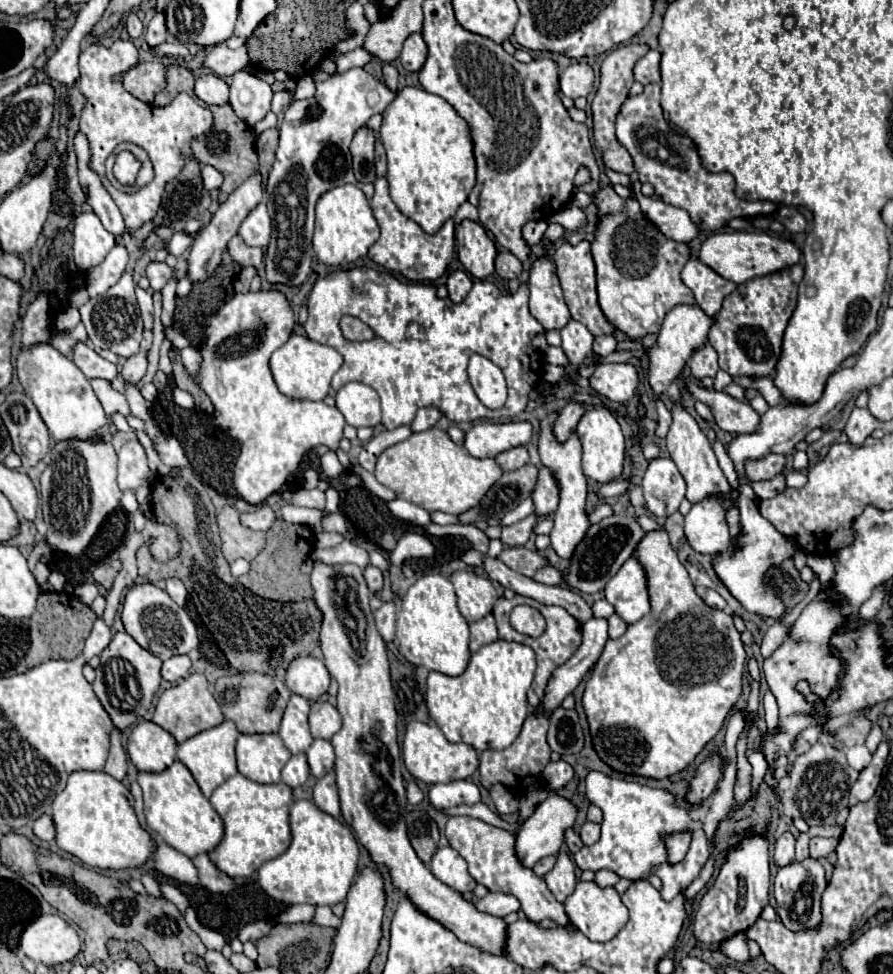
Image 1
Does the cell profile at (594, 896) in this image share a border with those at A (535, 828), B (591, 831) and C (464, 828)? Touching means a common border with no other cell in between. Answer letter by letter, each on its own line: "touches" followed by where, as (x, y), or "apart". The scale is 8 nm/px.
A: apart
B: apart
C: touches (566, 914)

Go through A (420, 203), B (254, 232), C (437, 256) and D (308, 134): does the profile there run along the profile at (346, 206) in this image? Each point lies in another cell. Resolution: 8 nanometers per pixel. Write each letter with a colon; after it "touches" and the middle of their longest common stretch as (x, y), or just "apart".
A: apart
B: apart
C: touches (377, 225)
D: touches (315, 213)

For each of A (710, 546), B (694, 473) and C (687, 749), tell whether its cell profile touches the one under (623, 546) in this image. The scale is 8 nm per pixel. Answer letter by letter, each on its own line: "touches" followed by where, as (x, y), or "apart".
A: apart
B: apart
C: touches (638, 544)

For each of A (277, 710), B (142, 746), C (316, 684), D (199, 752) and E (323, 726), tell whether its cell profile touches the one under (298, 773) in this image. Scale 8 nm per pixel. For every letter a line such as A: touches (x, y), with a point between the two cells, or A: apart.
A: apart
B: apart
C: apart
D: apart
E: apart

